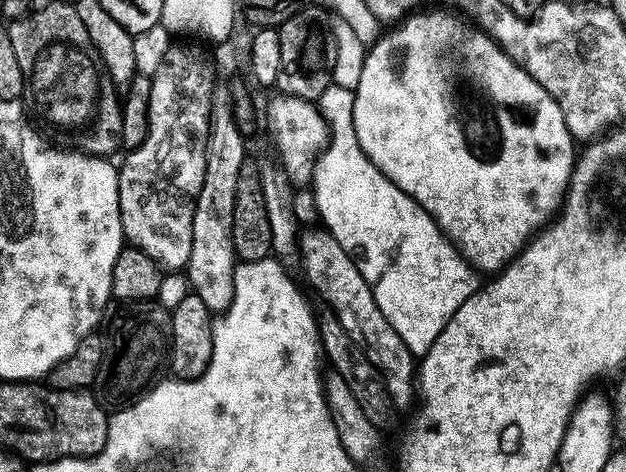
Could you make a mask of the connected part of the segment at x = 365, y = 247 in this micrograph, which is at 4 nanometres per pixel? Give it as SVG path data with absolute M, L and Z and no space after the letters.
M334 84L319 99L319 109L327 116L331 139L313 167L311 191L314 200L321 205L324 229L333 234L338 244L357 263L359 272L372 285L379 311L403 338L410 352L414 356L424 356L431 344L435 344L439 332L443 332L453 313L475 293L474 271L457 253L456 246L442 234L437 221L415 199L404 194L363 152L353 127L353 95L350 87L348 90L345 86Z

